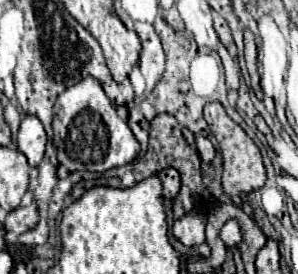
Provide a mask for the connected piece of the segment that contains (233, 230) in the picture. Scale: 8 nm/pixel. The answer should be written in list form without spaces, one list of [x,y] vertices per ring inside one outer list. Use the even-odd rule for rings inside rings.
[[[228,220],[222,230],[220,230],[220,238],[224,240],[226,246],[236,246],[242,241],[242,232],[240,232],[240,224],[236,220]]]

